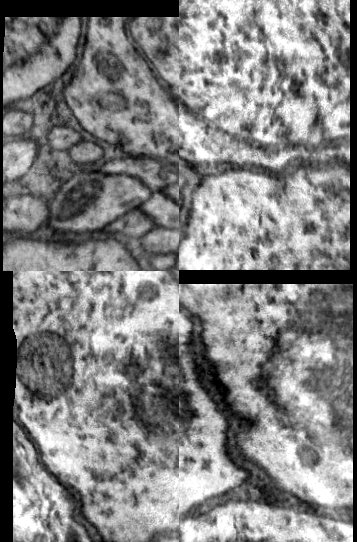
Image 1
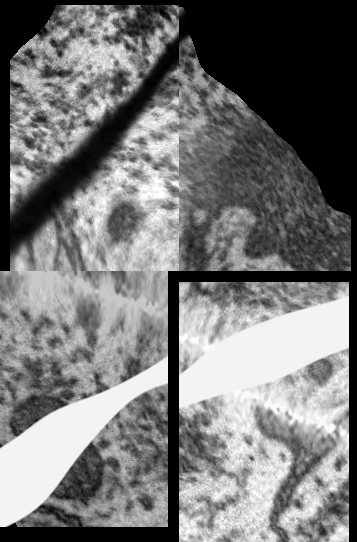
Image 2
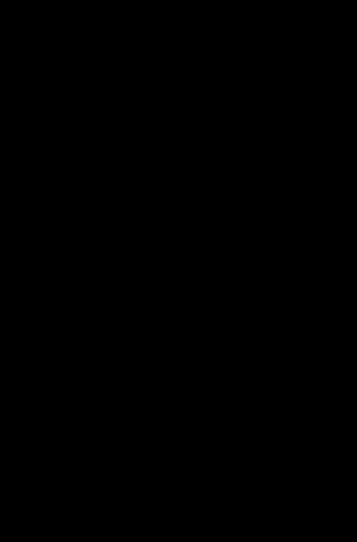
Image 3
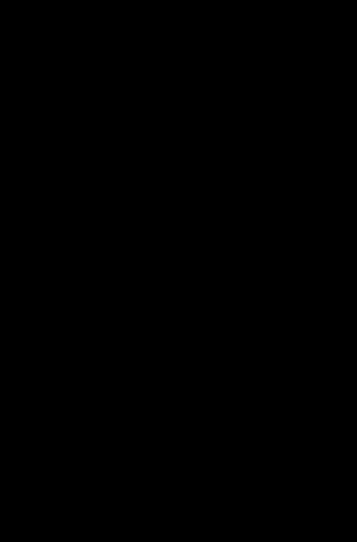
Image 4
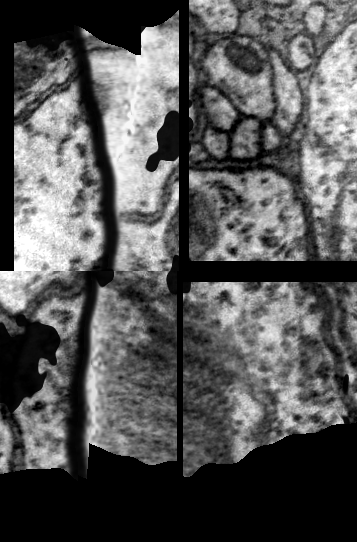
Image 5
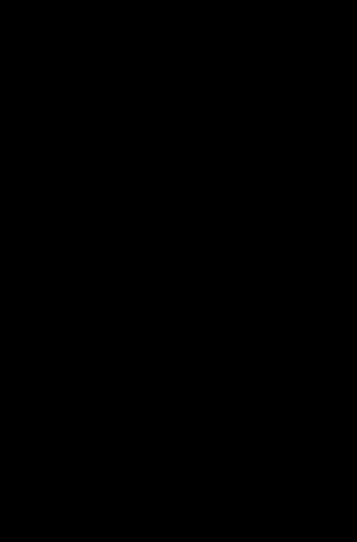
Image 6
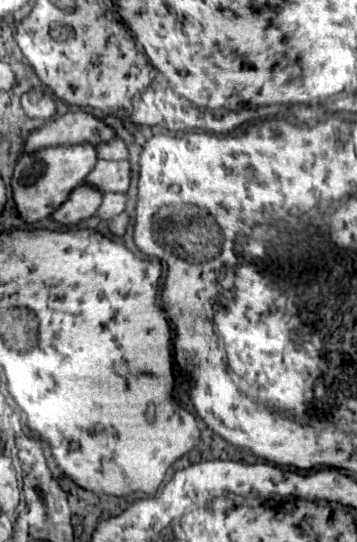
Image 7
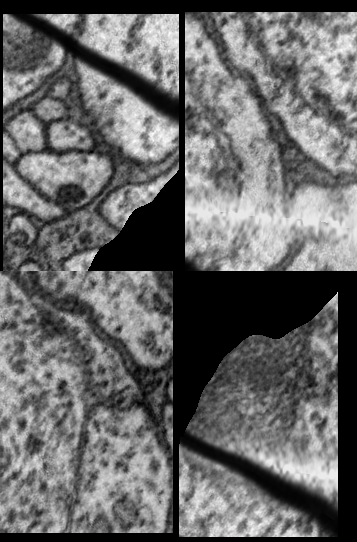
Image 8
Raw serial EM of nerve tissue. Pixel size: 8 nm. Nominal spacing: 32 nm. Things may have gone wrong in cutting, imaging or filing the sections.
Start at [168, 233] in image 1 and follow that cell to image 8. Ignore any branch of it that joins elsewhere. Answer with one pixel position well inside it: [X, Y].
[48, 109]

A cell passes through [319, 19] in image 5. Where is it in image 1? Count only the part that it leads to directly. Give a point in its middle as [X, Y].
[62, 138]

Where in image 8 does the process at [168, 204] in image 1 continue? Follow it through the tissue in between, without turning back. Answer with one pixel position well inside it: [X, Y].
[29, 131]

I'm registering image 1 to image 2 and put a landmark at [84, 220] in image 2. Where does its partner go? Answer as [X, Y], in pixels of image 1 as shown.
[191, 247]

